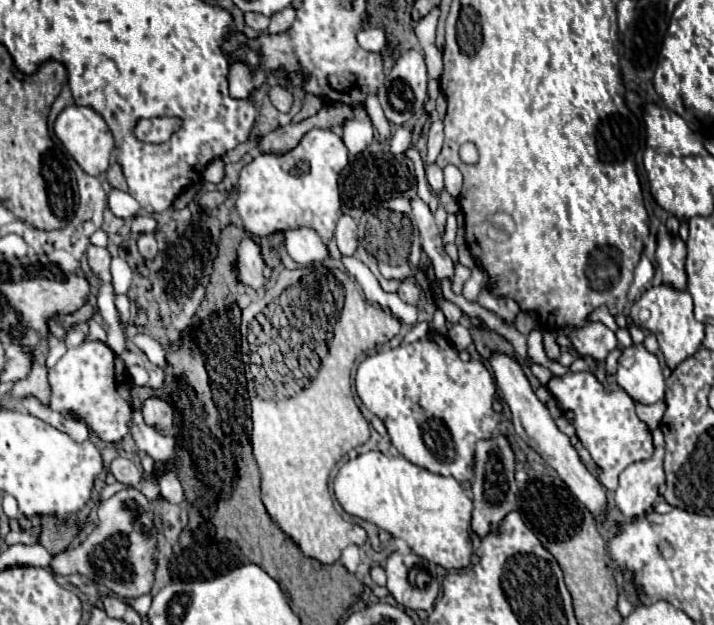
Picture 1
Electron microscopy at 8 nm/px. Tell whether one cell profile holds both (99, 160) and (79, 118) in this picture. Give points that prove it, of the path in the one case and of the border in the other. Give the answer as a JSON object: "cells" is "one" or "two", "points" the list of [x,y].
{"cells":"one","points":[[90,136]]}

